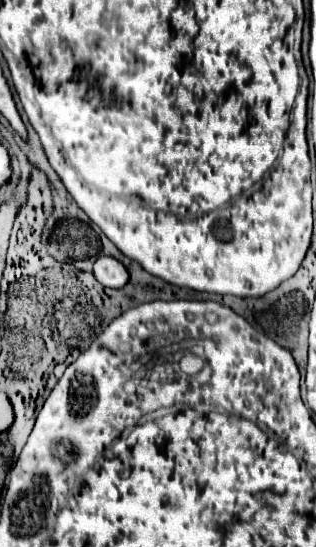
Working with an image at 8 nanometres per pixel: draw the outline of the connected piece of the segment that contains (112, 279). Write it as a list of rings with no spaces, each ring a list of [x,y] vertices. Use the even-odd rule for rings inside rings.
[[[99,257],[95,261],[93,267],[95,279],[111,289],[121,289],[127,285],[129,281],[129,271],[125,269],[125,265],[121,261],[117,261],[115,257]]]

